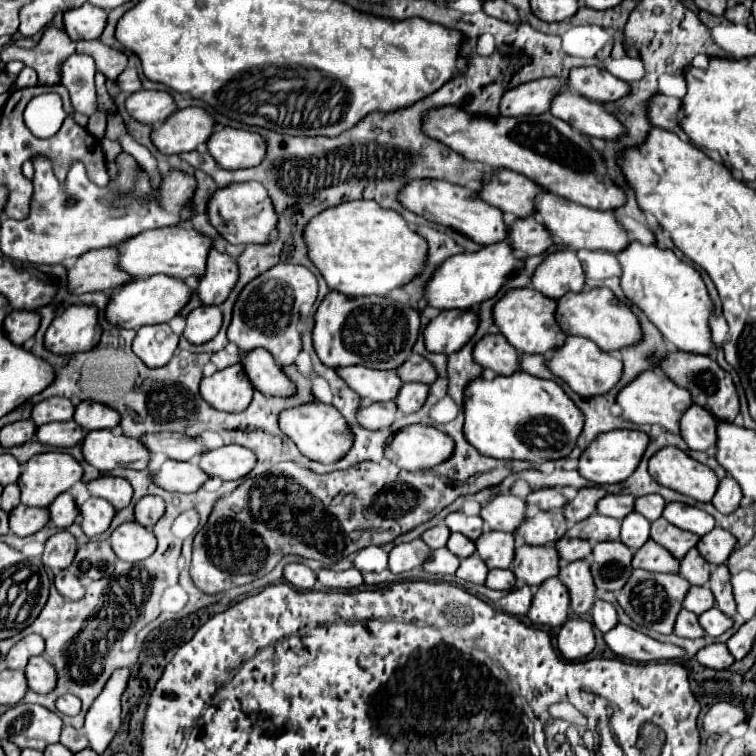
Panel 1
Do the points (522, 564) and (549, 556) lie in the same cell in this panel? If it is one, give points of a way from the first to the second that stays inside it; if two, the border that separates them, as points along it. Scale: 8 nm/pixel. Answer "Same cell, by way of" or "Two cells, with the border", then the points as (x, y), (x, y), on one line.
Same cell, by way of (535, 553)

